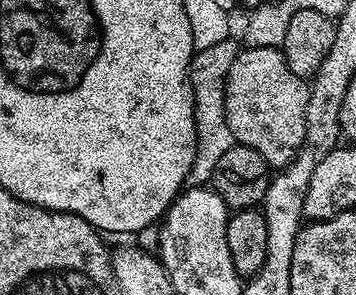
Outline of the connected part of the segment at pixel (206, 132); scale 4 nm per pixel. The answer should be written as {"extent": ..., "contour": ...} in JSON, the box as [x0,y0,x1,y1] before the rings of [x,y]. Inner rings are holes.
{"extent":[188,38,240,186],"contour":[[[232,38],[216,43],[208,49],[195,51],[188,77],[193,87],[193,117],[196,119],[196,153],[195,161],[189,170],[188,182],[194,186],[204,186],[213,178],[213,171],[223,154],[236,144],[226,121],[226,75],[231,69],[231,62],[235,59],[240,46]]]}

